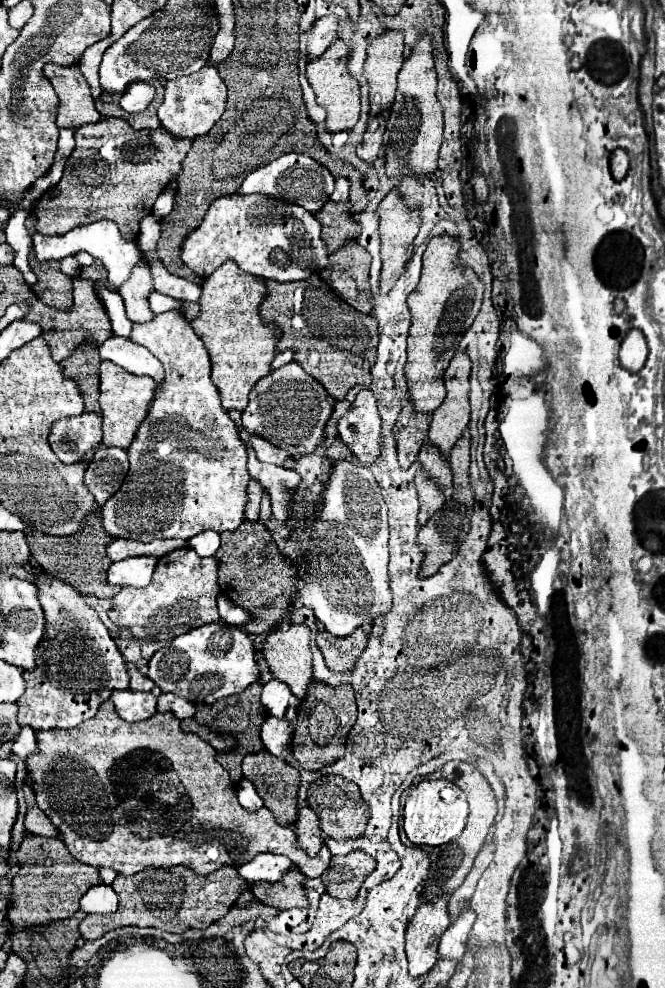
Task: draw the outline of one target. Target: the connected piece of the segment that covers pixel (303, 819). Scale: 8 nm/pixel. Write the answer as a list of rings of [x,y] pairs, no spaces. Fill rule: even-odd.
[[[304,807],[298,811],[298,821],[296,821],[296,835],[298,835],[298,845],[308,853],[308,855],[316,855],[322,845],[322,829],[320,829],[320,817],[310,809]]]

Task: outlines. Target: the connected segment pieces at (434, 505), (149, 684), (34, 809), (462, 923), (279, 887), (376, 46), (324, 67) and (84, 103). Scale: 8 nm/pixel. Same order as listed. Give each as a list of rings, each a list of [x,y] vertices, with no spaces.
[[[420,469],[416,475],[416,487],[418,487],[418,499],[420,499],[420,525],[426,525],[426,521],[444,505],[444,491],[428,477],[426,469]]]
[[[130,667],[130,677],[132,677],[132,681],[130,681],[132,691],[152,691],[154,681],[148,679],[146,675],[142,675],[136,667]]]
[[[24,783],[22,785],[22,791],[24,791],[26,803],[28,803],[28,813],[26,813],[26,819],[24,819],[26,831],[32,833],[32,835],[40,835],[40,837],[60,837],[60,831],[52,825],[52,821],[36,805],[36,799],[34,799],[32,789]]]
[[[466,907],[460,913],[460,917],[456,921],[452,921],[450,927],[444,931],[444,935],[440,937],[438,957],[460,961],[460,957],[464,957],[464,953],[466,953],[468,933],[470,933],[474,921],[476,921],[476,913],[472,913],[472,909]]]
[[[292,867],[286,875],[284,881],[272,885],[272,883],[256,883],[252,885],[254,897],[264,903],[272,905],[280,911],[292,909],[292,907],[310,907],[306,895],[304,895],[304,875]]]
[[[384,31],[368,45],[368,59],[364,63],[370,83],[370,115],[388,109],[396,93],[396,77],[404,61],[404,35],[398,31]]]
[[[338,39],[318,59],[312,59],[308,63],[308,69],[306,69],[308,81],[310,81],[310,85],[314,87],[314,93],[316,93],[316,101],[328,111],[326,127],[332,133],[352,129],[358,123],[358,117],[360,117],[360,83],[354,77],[350,77],[348,67],[346,67],[350,51],[352,51],[352,43],[346,43],[346,41]]]
[[[46,65],[44,73],[60,99],[56,119],[60,129],[78,129],[82,125],[102,119],[102,115],[94,107],[90,85],[80,73],[78,65],[72,67]]]

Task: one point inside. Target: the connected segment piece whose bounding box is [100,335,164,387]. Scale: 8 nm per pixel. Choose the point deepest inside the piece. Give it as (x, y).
(138, 360)

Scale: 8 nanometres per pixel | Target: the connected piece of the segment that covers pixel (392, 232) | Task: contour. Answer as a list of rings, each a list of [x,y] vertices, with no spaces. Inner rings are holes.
[[[392,189],[380,203],[378,209],[378,217],[380,217],[380,241],[382,241],[382,279],[380,279],[380,293],[386,295],[394,283],[398,281],[398,277],[404,271],[406,265],[406,253],[414,241],[414,237],[420,231],[420,215],[418,211],[412,211],[412,207],[402,199],[402,195]]]

